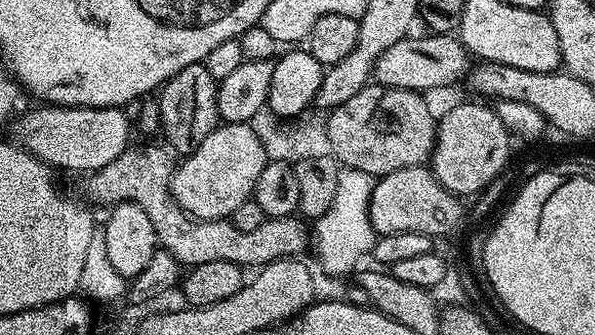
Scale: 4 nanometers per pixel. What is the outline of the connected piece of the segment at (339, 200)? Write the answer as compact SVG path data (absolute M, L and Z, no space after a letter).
M342 167L331 207L312 225L311 248L317 251L318 266L329 276L345 276L349 271L352 273L358 267L356 264L372 253L373 243L378 238L369 217L374 183L374 177L368 176L363 170Z

